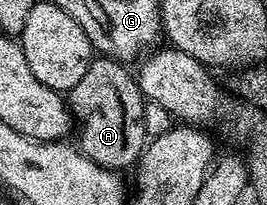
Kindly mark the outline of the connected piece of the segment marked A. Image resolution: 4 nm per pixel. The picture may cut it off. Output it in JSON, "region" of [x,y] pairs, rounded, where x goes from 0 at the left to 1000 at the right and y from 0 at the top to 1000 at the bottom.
{"region":[[[408,278],[341,283],[330,317],[330,356],[300,376],[296,405],[255,449],[255,517],[262,556],[285,585],[285,639],[296,639],[285,712],[311,756],[360,785],[382,815],[416,824],[498,820],[532,761],[532,727],[554,693],[547,654],[539,561],[551,488],[517,424],[517,390],[494,361],[468,302]]]}

